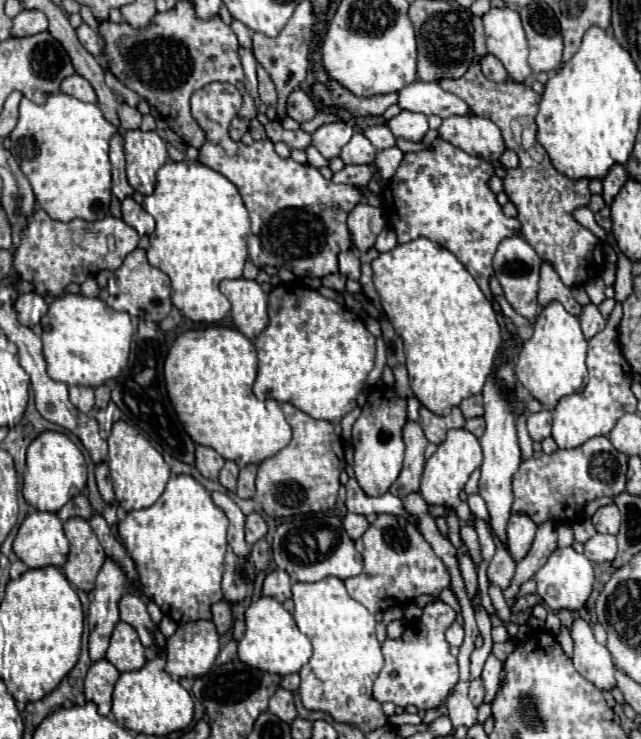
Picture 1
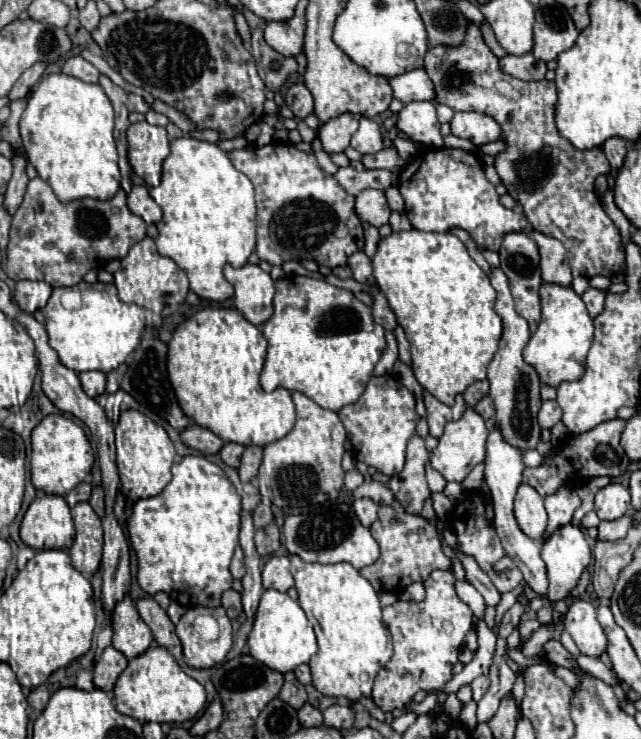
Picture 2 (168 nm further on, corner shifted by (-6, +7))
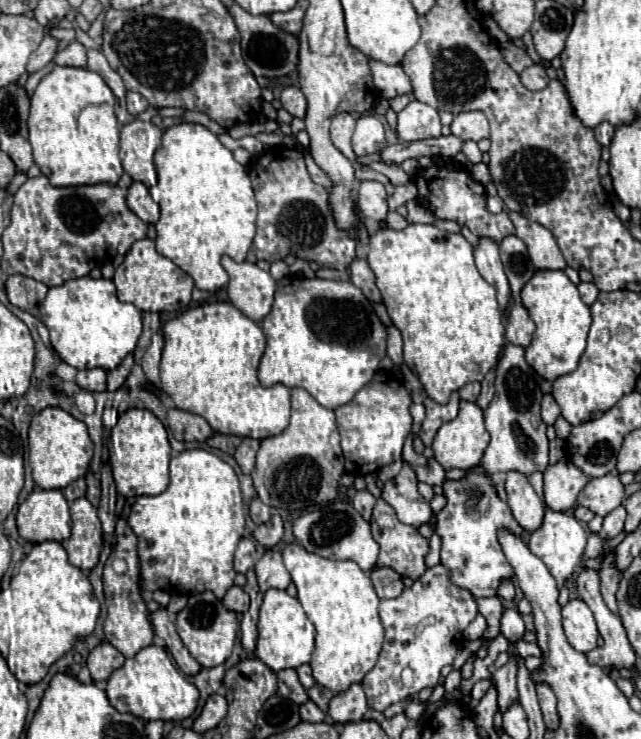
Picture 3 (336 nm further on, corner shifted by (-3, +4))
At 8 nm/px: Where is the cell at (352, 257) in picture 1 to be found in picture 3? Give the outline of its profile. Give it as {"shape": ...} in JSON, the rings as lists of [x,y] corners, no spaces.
{"shape":[[[355,258],[355,260],[349,264],[349,276],[351,276],[351,282],[353,282],[371,302],[379,302],[379,300],[381,300],[379,290],[377,290],[377,286],[375,286],[375,276],[373,276],[367,260]]]}

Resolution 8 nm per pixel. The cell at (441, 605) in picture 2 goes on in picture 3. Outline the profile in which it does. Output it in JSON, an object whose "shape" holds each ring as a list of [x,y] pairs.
{"shape":[[[437,564],[429,568],[411,588],[393,600],[381,600],[379,616],[385,628],[385,644],[375,668],[363,678],[369,708],[383,712],[391,704],[423,688],[435,688],[441,668],[449,666],[457,654],[457,638],[477,616],[477,604],[469,590],[451,582],[449,570]]]}

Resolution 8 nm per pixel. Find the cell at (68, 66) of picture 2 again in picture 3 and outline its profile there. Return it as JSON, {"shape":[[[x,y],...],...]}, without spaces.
{"shape":[[[71,42],[65,50],[55,54],[57,66],[73,66],[73,68],[87,68],[85,66],[85,54],[87,50],[79,42]]]}

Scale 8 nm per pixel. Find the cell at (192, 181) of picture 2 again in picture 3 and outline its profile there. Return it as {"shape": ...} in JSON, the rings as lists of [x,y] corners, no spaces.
{"shape":[[[177,124],[163,134],[163,146],[155,152],[155,166],[159,184],[149,188],[153,200],[161,206],[161,218],[155,224],[156,250],[175,262],[181,270],[185,270],[195,286],[205,292],[217,292],[227,282],[229,276],[221,266],[221,256],[227,254],[235,262],[243,262],[255,236],[255,220],[257,220],[257,204],[253,198],[251,180],[247,176],[247,168],[235,162],[233,154],[217,140],[213,132],[199,124]]]}

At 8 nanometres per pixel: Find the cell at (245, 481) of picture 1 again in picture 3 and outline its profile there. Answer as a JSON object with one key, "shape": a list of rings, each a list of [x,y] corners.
{"shape":[[[243,438],[243,442],[239,444],[239,448],[235,452],[235,460],[237,460],[237,464],[239,464],[243,474],[251,474],[253,472],[257,450],[259,450],[259,440]]]}

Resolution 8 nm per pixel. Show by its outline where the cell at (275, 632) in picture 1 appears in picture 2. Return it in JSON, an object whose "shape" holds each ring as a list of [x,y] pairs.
{"shape":[[[266,589],[262,593],[256,619],[254,619],[254,627],[248,637],[248,645],[250,645],[250,655],[256,661],[280,673],[294,671],[298,665],[308,663],[310,657],[318,651],[312,623],[306,619],[298,601],[290,599],[288,593],[280,593],[276,589]]]}

